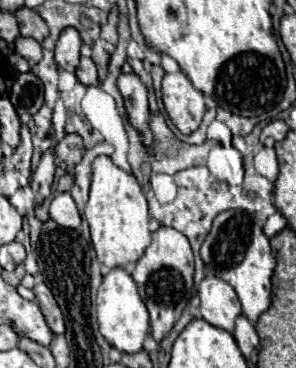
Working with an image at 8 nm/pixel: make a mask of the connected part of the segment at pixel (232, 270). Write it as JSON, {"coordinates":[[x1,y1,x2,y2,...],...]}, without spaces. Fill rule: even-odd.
{"coordinates":[[226,210,214,218,212,230,202,244,202,260,206,264,206,276,218,276,226,280,238,294,242,302,242,314,256,322,262,312,270,306,272,294,272,272,276,268,276,260,270,250,270,240,262,232,262,224,254,218,254,214,246,210]]}

